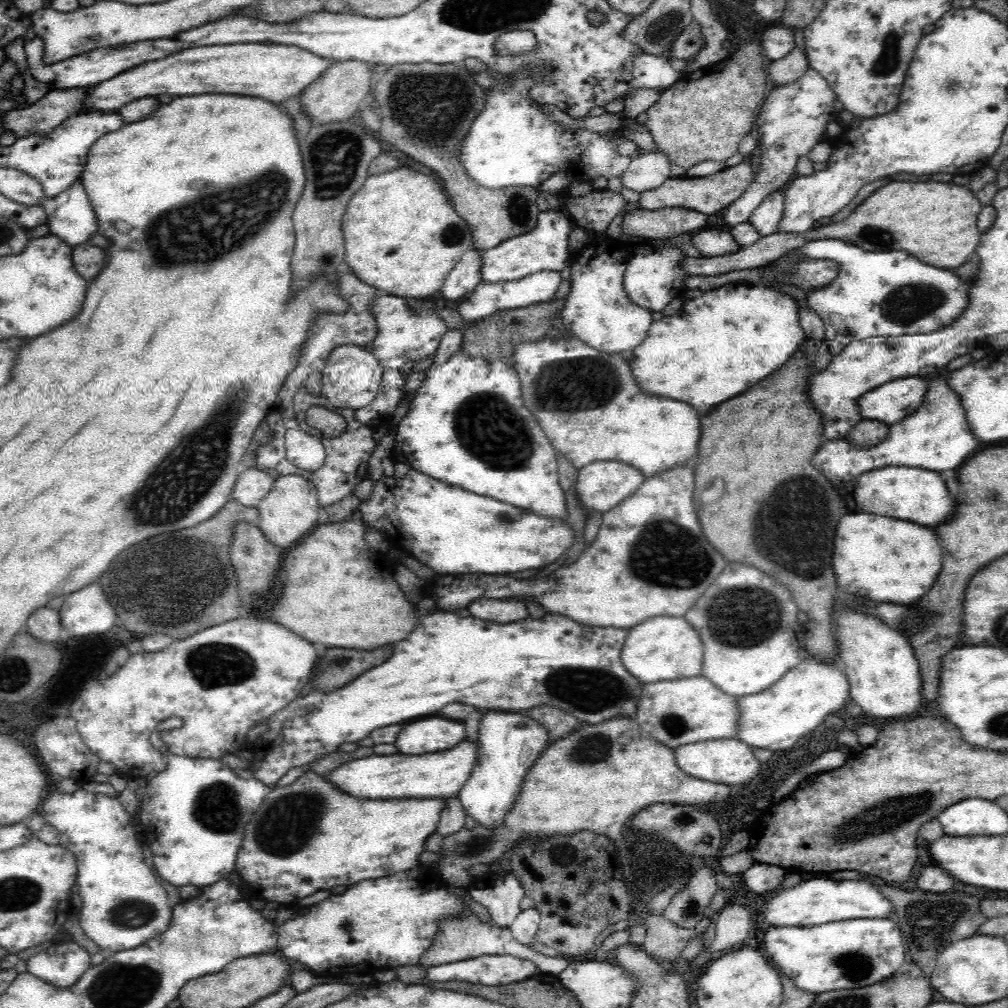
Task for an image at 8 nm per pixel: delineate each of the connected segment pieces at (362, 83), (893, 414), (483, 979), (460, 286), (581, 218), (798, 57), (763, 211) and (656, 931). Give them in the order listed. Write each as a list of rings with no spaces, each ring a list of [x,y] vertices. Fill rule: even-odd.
[[[344,60],[344,62],[334,62],[330,68],[326,68],[322,72],[322,76],[316,78],[316,82],[312,82],[300,94],[300,104],[302,104],[304,114],[310,116],[312,126],[346,122],[360,112],[360,108],[368,100],[370,92],[372,92],[372,70],[368,68],[368,62]]]
[[[912,376],[904,380],[892,380],[864,394],[858,402],[858,408],[862,420],[878,420],[894,426],[912,416],[924,402],[924,396],[928,396],[926,378]]]
[[[480,956],[474,960],[462,960],[452,964],[440,964],[436,968],[428,968],[428,982],[448,982],[462,980],[470,984],[484,986],[506,986],[528,980],[542,970],[532,960],[522,960],[516,956]]]
[[[470,248],[460,264],[448,274],[444,286],[442,286],[442,296],[446,300],[458,300],[466,298],[472,294],[480,284],[482,284],[482,274],[480,274],[480,264],[482,264],[484,252],[476,252],[476,248]]]
[[[594,190],[580,198],[564,198],[564,206],[570,210],[574,222],[584,230],[606,232],[610,222],[622,212],[626,206],[626,198],[612,190]]]
[[[792,48],[792,52],[788,56],[770,64],[770,68],[768,68],[770,86],[790,84],[790,82],[802,78],[808,72],[808,68],[810,68],[810,62],[806,58],[806,52],[802,52],[800,48]]]
[[[778,190],[760,202],[760,206],[748,218],[748,222],[756,226],[762,238],[766,238],[778,232],[782,214],[784,214],[784,190]]]
[[[650,914],[644,918],[644,928],[646,928],[646,952],[652,954],[654,958],[668,960],[668,962],[680,962],[682,956],[680,952],[688,946],[690,938],[698,934],[698,930],[686,930],[676,924],[672,924],[668,918],[662,914]]]

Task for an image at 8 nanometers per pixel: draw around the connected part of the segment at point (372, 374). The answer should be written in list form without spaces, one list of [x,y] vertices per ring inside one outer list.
[[[340,344],[330,352],[328,364],[322,370],[322,396],[326,396],[338,408],[358,412],[360,408],[372,404],[372,400],[380,394],[382,376],[384,376],[384,368],[370,350]]]

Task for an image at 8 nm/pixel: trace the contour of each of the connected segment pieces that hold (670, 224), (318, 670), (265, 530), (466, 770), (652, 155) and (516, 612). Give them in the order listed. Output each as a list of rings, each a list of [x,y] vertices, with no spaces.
[[[662,208],[662,210],[632,210],[622,218],[624,234],[630,238],[664,240],[680,234],[694,234],[706,230],[708,216],[688,208]]]
[[[392,646],[374,648],[370,652],[362,650],[350,650],[350,648],[328,648],[322,658],[316,660],[310,676],[310,684],[314,688],[308,690],[324,690],[332,692],[336,688],[342,688],[344,684],[350,684],[356,680],[356,676],[368,672],[376,664],[382,664],[392,656]]]
[[[296,474],[280,476],[274,482],[268,496],[260,500],[260,506],[258,506],[260,532],[278,548],[284,548],[284,550],[294,548],[296,544],[300,544],[300,540],[304,540],[318,526],[318,512],[320,512],[318,498],[320,498],[318,488],[306,478],[296,476]]]
[[[462,740],[456,744],[456,748],[444,750],[444,752],[434,752],[434,754],[424,754],[424,756],[368,756],[360,758],[354,762],[348,762],[336,772],[332,772],[328,782],[338,786],[342,792],[360,796],[360,798],[400,798],[400,800],[432,800],[432,798],[456,798],[460,796],[460,790],[464,788],[466,780],[472,776],[472,770],[478,764],[478,742]]]
[[[648,152],[636,158],[620,178],[624,188],[636,192],[650,192],[670,180],[670,158],[664,152]]]
[[[480,598],[468,606],[468,612],[474,618],[482,620],[494,620],[494,622],[516,622],[526,618],[526,608],[518,600],[488,600]]]

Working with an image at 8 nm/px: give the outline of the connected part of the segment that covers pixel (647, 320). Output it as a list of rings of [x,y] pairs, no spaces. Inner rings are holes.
[[[610,238],[592,240],[584,252],[572,262],[572,290],[566,296],[562,310],[562,324],[576,334],[578,340],[596,348],[598,352],[620,354],[624,350],[636,350],[648,336],[654,324],[652,310],[640,308],[624,292],[626,266],[634,256],[626,242],[614,242]]]

